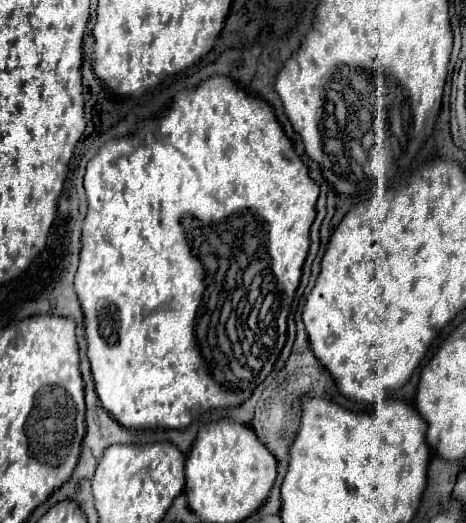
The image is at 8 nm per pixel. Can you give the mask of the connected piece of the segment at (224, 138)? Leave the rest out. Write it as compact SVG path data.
M215 75L205 83L199 83L193 91L181 91L163 119L139 123L135 134L110 140L102 146L87 165L85 191L89 211L83 223L75 291L85 313L87 355L95 389L107 413L123 427L135 431L185 429L203 411L239 407L271 373L285 345L287 315L301 281L301 267L309 251L309 229L315 219L315 203L319 197L319 185L311 181L307 167L301 165L301 159L275 119L273 109L263 99L247 95L229 77Z

